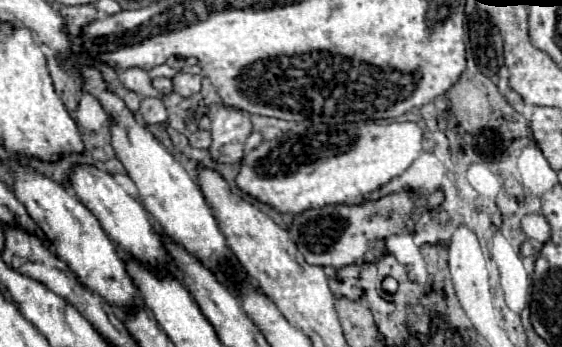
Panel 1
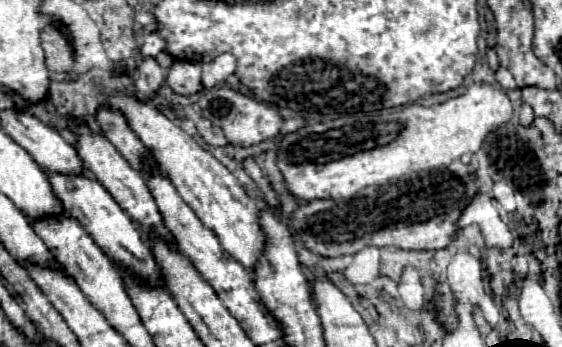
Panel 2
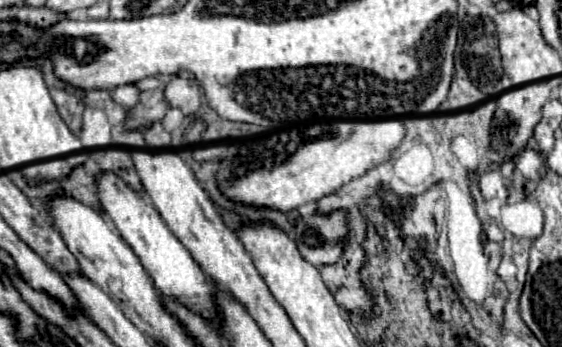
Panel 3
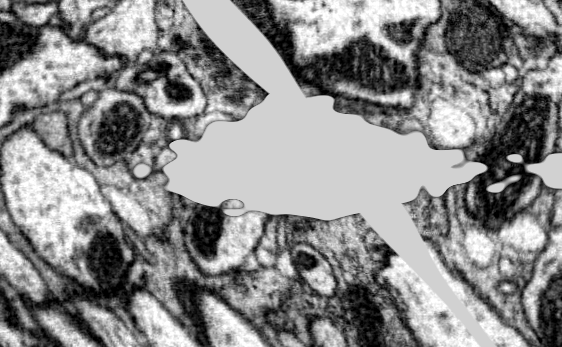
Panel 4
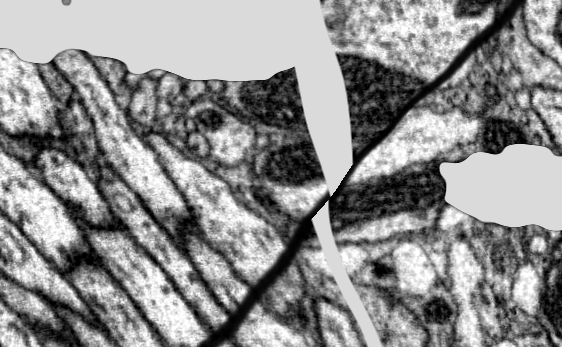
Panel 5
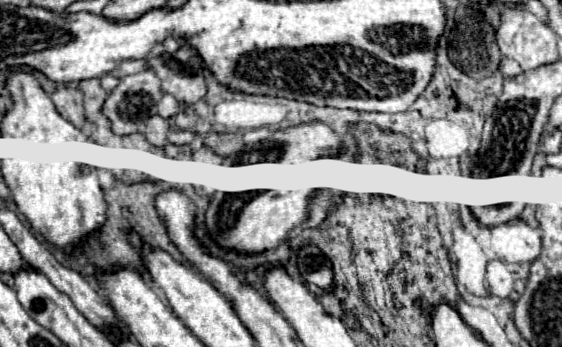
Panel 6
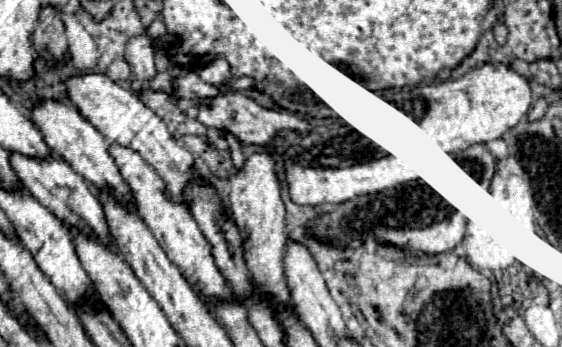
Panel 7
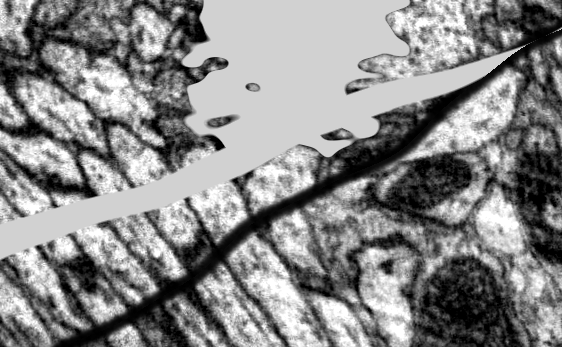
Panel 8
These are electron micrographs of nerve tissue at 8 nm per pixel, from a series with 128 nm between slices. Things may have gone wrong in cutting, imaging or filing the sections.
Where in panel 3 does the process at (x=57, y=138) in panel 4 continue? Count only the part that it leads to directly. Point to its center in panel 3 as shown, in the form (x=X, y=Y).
(x=71, y=109)

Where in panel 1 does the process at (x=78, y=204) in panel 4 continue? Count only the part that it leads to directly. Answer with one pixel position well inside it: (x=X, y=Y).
(x=14, y=96)

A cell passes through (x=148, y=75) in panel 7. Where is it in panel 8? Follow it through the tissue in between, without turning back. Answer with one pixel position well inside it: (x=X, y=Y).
(x=150, y=31)

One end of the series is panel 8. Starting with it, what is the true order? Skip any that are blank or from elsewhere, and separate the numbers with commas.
8, 7, 2, 5, 1, 3, 6, 4

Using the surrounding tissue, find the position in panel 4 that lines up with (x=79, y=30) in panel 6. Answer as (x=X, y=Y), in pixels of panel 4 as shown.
(x=71, y=40)

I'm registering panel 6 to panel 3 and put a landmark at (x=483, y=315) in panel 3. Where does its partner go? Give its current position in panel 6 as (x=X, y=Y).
(x=483, y=328)

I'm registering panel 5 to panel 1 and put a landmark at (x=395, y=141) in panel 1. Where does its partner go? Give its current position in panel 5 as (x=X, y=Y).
(x=404, y=132)

